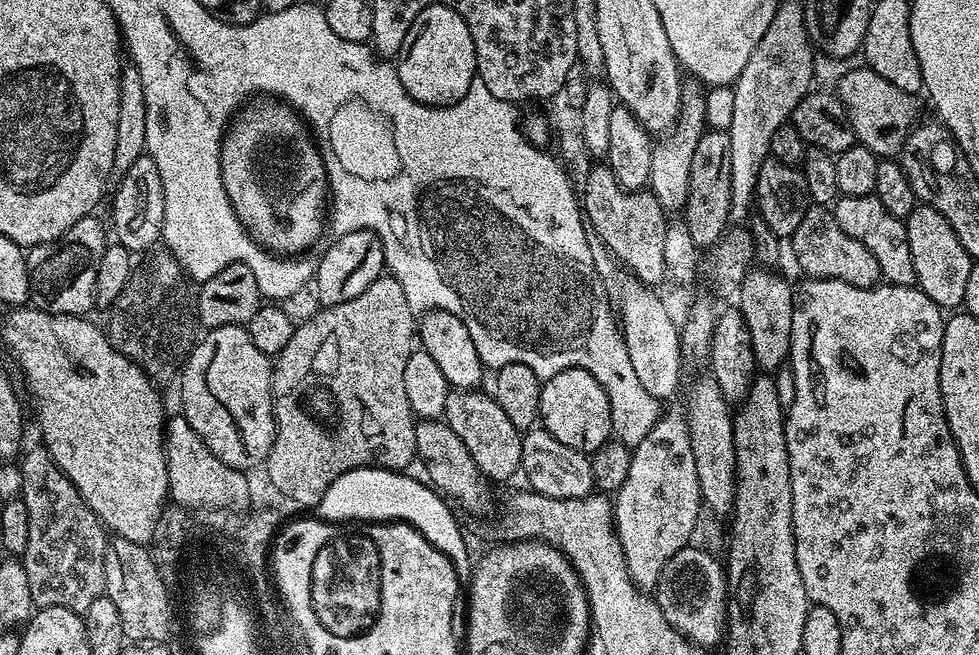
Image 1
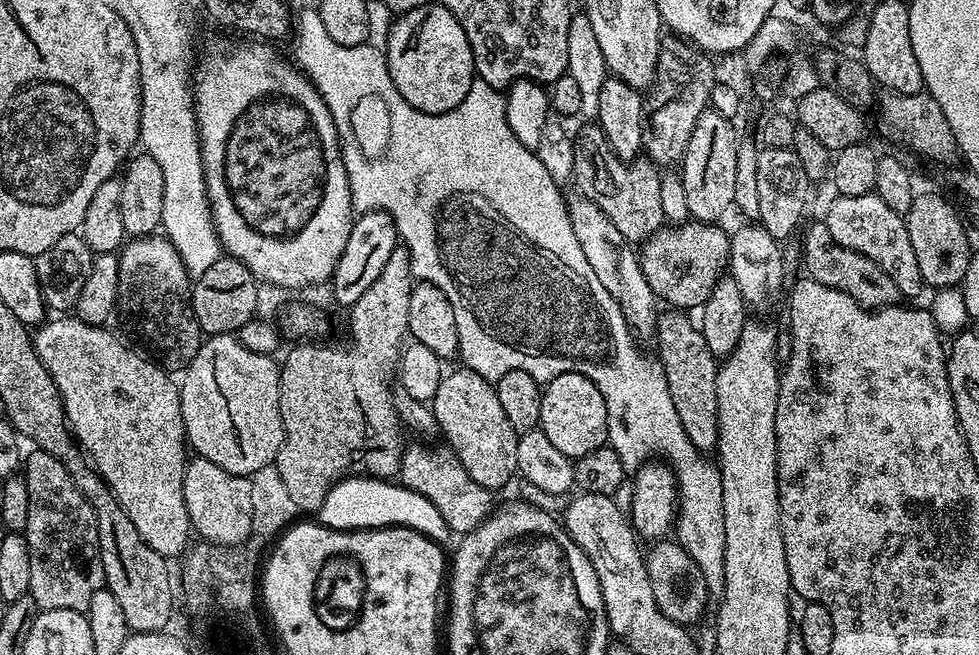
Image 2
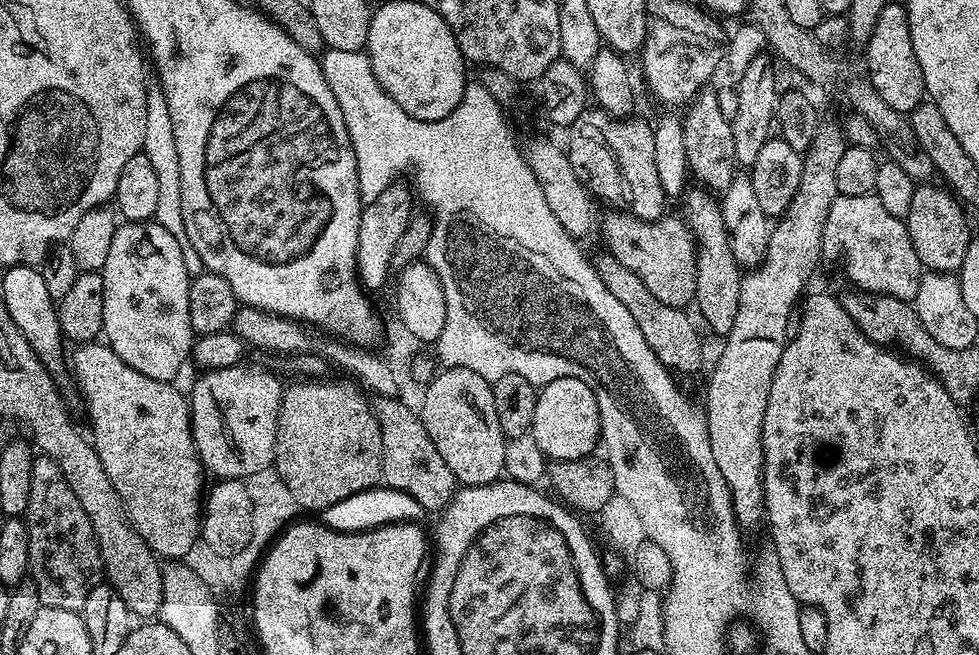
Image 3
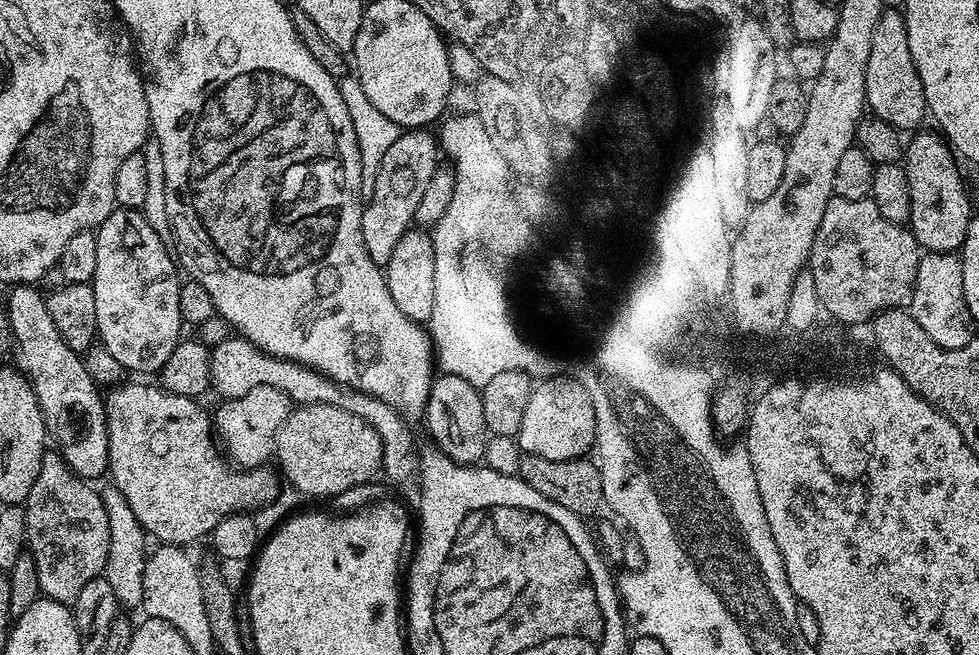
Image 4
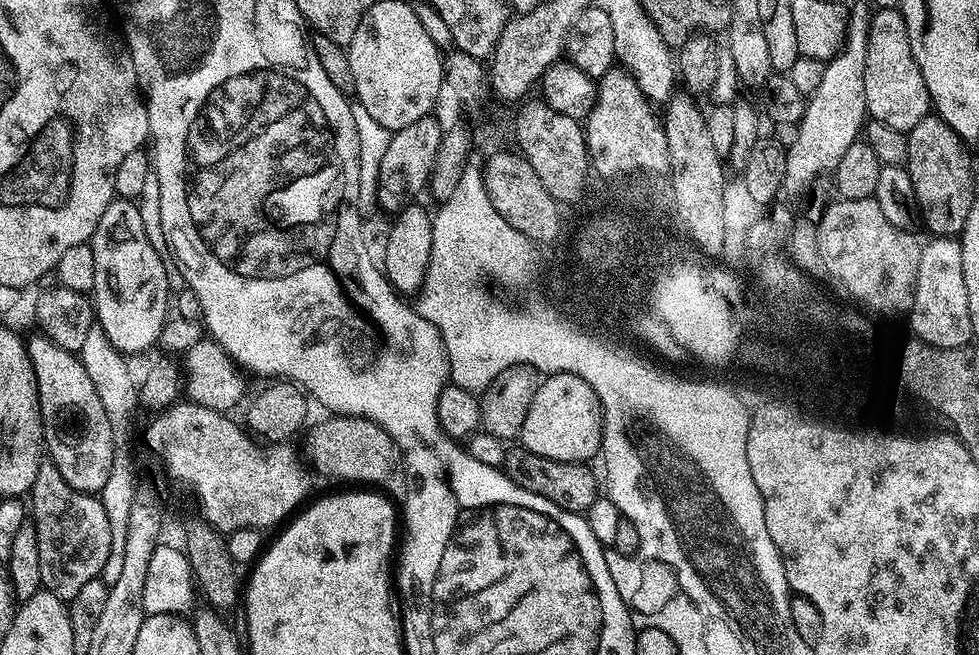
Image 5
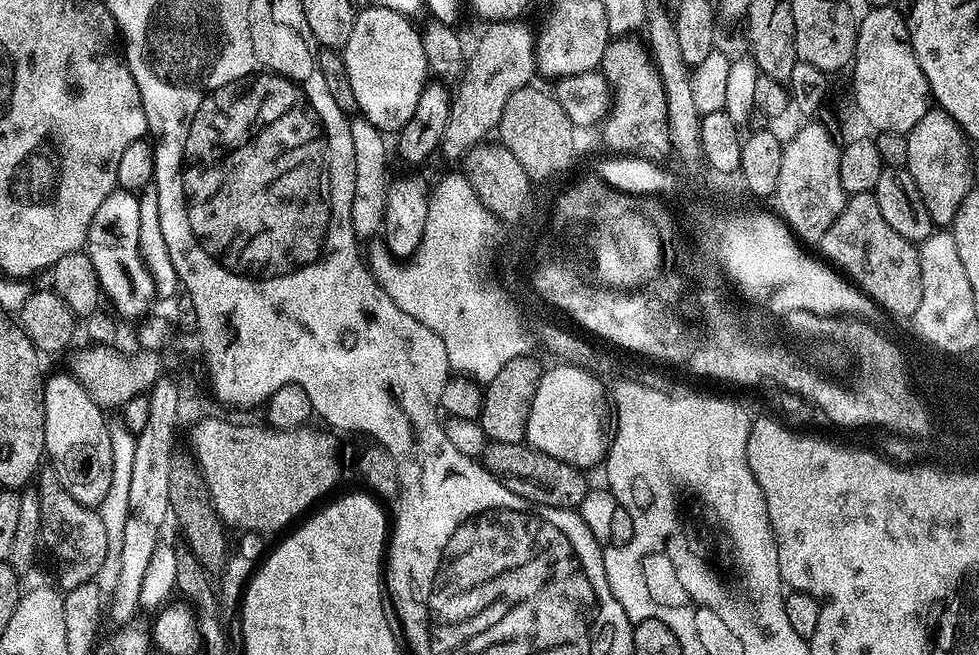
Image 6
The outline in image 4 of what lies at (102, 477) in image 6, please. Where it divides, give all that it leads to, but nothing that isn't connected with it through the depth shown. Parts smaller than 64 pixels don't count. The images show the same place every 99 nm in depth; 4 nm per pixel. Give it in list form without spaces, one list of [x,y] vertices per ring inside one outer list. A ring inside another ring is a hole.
[[[17,284],[6,301],[8,309],[8,326],[12,330],[14,348],[20,351],[19,367],[28,377],[34,394],[40,403],[44,415],[44,426],[49,437],[54,441],[60,457],[70,466],[75,476],[83,480],[96,482],[100,475],[108,472],[108,419],[104,413],[105,397],[100,396],[101,389],[96,379],[88,373],[85,357],[81,353],[70,350],[66,342],[62,342],[62,334],[58,334],[58,326],[54,326],[54,318],[50,318],[48,301],[45,293],[39,292],[39,287],[30,284]]]

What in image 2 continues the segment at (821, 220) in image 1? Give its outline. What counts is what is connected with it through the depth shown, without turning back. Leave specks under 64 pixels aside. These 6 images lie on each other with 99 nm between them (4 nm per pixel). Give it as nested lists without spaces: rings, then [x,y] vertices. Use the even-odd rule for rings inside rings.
[[[816,222],[804,232],[804,268],[807,279],[822,282],[822,286],[830,286],[834,290],[842,290],[854,298],[863,308],[875,310],[885,306],[896,306],[902,297],[898,286],[894,286],[894,278],[886,274],[876,262],[870,262],[864,254],[854,250],[846,250],[846,246],[838,246],[834,238],[830,238],[830,230],[823,222]]]

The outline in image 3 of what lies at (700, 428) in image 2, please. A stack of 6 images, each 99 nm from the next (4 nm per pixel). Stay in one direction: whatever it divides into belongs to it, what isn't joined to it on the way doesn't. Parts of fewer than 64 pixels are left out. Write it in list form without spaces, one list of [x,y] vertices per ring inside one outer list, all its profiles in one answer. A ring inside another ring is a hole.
[[[607,252],[601,254],[602,256],[594,262],[596,272],[610,294],[618,298],[622,306],[625,306],[626,310],[633,315],[638,328],[642,331],[642,338],[646,338],[646,346],[654,350],[658,362],[665,364],[669,372],[673,374],[681,372],[682,375],[688,376],[691,372],[698,371],[704,352],[700,349],[700,336],[686,314],[688,312],[658,301],[634,272],[624,268],[611,254]]]

